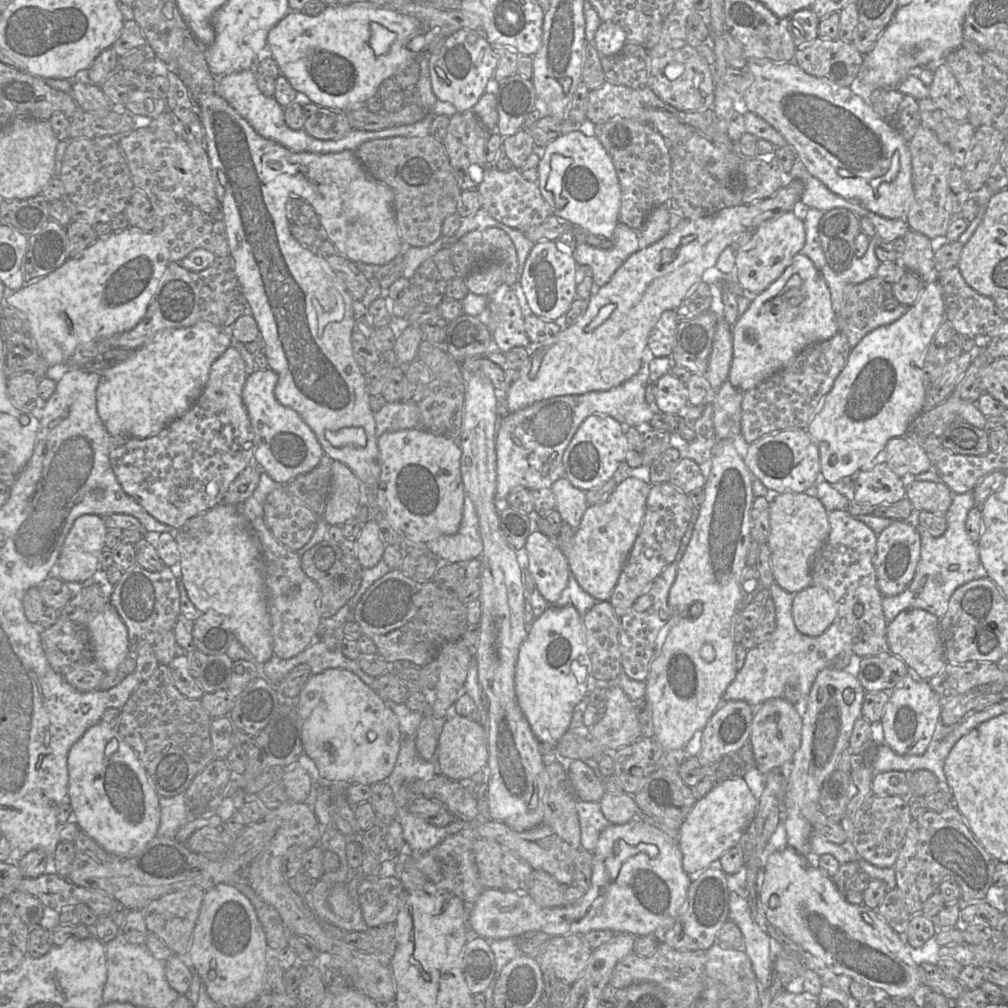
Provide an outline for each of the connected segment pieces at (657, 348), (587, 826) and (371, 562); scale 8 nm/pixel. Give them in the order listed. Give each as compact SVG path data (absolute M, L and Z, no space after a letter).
M666 310L648 338L648 348L655 357L669 357L676 345L678 319L673 310Z
M575 797L575 805L580 824L581 847L594 853L600 834L610 825L603 815L599 802L585 802Z
M375 520L364 523L355 540L357 547L356 559L364 569L372 568L382 560L386 543L383 541Z

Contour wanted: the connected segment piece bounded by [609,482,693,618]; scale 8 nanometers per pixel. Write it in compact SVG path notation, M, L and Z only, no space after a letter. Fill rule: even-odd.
M669 482L651 485L640 531L609 598L619 618L629 611L633 603L649 590L657 576L675 560L692 511L688 495Z

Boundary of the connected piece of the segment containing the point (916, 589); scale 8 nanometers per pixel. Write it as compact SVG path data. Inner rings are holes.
M973 492L954 494L952 503L945 514L947 528L939 537L933 537L928 530L915 524L920 536L920 558L914 577L904 591L893 596L883 596L882 609L887 622L892 621L901 611L920 608L942 618L953 592L961 585L986 576L980 561L977 543L973 542L966 531L968 512L976 506Z

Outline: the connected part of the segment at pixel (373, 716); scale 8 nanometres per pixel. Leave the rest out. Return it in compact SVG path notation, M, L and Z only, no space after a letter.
M343 668L311 675L297 697L297 711L303 753L315 762L323 782L369 786L386 782L400 750L398 719L357 675Z

